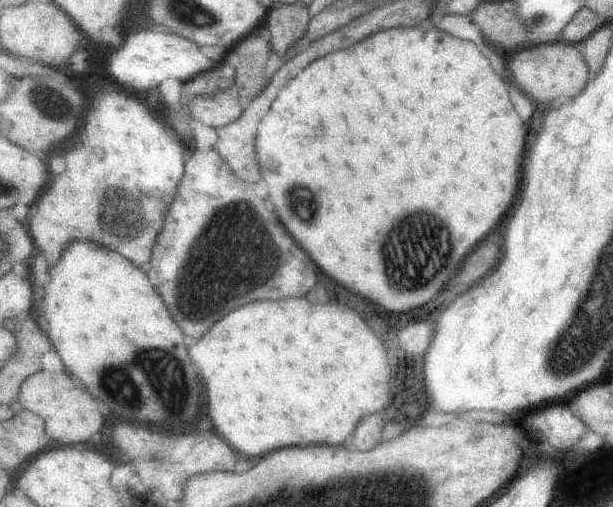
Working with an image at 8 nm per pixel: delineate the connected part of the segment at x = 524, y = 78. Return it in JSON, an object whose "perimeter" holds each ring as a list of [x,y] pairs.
{"perimeter":[[[552,42],[552,44],[542,44],[542,46],[528,46],[522,52],[514,54],[504,68],[516,78],[518,88],[534,102],[548,102],[548,106],[566,102],[568,98],[576,98],[582,94],[582,90],[588,86],[590,80],[590,70],[578,54],[578,50],[566,42]]]}

